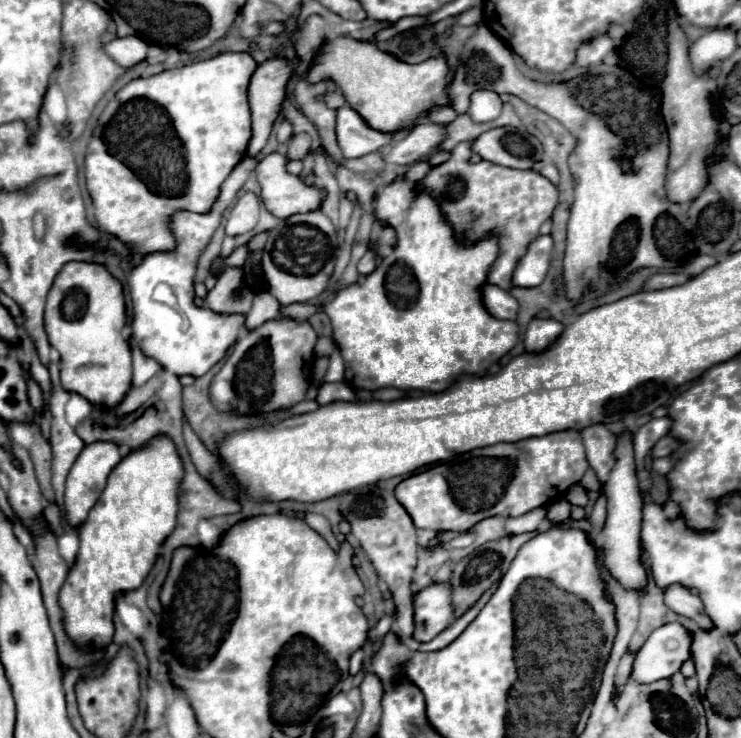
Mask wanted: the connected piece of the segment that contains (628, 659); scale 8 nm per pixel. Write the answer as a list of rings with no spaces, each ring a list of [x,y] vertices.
[[[624,654],[620,664],[618,664],[618,670],[616,670],[616,678],[614,678],[614,684],[616,684],[616,696],[612,698],[612,702],[616,702],[616,698],[620,696],[620,692],[624,690],[624,684],[626,684],[626,676],[630,676],[632,672],[632,662],[634,662],[634,654]]]

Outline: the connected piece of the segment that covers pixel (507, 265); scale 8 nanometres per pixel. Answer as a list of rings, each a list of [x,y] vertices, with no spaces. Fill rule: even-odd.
[[[450,158],[448,162],[434,166],[420,182],[416,182],[416,192],[426,192],[438,200],[444,218],[450,220],[456,238],[460,238],[462,242],[472,244],[490,236],[498,236],[500,256],[498,260],[494,260],[486,282],[504,290],[512,288],[512,272],[516,268],[516,262],[520,260],[520,256],[524,256],[526,246],[538,236],[542,222],[552,216],[558,204],[558,188],[550,180],[544,180],[544,176],[532,170],[504,168],[486,160],[474,164]],[[456,178],[464,180],[464,196],[460,196],[458,200],[448,200],[444,198],[444,190]]]

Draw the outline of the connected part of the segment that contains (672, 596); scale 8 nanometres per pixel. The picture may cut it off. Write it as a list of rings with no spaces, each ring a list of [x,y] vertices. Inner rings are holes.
[[[674,584],[672,588],[666,588],[664,590],[664,602],[676,614],[682,614],[682,616],[694,620],[702,630],[710,630],[712,628],[712,620],[704,612],[702,600],[698,596],[690,594],[688,588],[678,586],[678,584]]]

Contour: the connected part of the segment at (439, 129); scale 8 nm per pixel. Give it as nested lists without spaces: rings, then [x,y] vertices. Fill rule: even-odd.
[[[420,116],[409,131],[401,131],[394,136],[394,146],[390,152],[382,154],[384,162],[390,164],[412,164],[426,156],[442,138],[444,138],[444,126],[428,122],[424,116]]]

